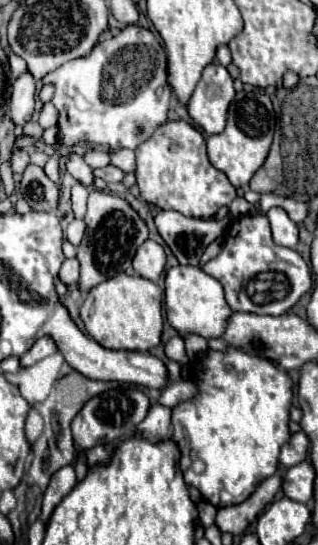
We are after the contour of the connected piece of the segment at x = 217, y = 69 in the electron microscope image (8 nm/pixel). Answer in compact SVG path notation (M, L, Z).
M211 63L203 69L201 81L191 95L187 109L195 125L201 127L207 135L221 133L225 129L227 107L233 97L235 89L229 71L219 63Z

